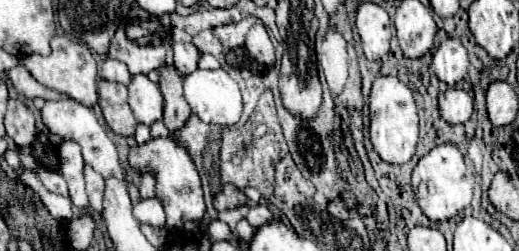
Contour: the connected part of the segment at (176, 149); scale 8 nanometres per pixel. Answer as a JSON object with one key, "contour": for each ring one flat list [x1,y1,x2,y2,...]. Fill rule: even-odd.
{"contour":[[174,135,156,137,156,139,146,141,144,145,132,147,128,153,128,163,132,169,138,169,140,173,152,173,154,175,156,197,162,201,162,207,166,211,166,229,168,231,182,229,184,221,202,219,202,215,206,211,202,181,200,181,198,169,194,165,194,159,190,157,188,149,184,145,180,145,180,141]]}

